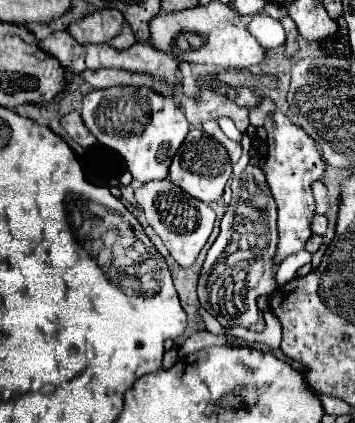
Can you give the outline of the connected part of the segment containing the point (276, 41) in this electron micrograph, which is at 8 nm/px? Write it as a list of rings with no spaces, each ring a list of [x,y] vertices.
[[[269,18],[269,28],[249,28],[249,32],[267,48],[275,48],[275,46],[281,46],[285,42],[285,30],[281,26],[279,20],[275,18]]]

